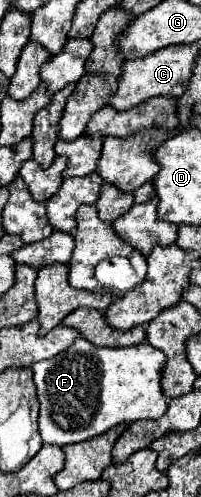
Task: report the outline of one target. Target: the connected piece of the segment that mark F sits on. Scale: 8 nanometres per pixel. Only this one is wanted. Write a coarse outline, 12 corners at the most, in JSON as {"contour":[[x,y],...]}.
{"contour":[[85,338],[35,362],[45,444],[163,416],[165,354]]}

